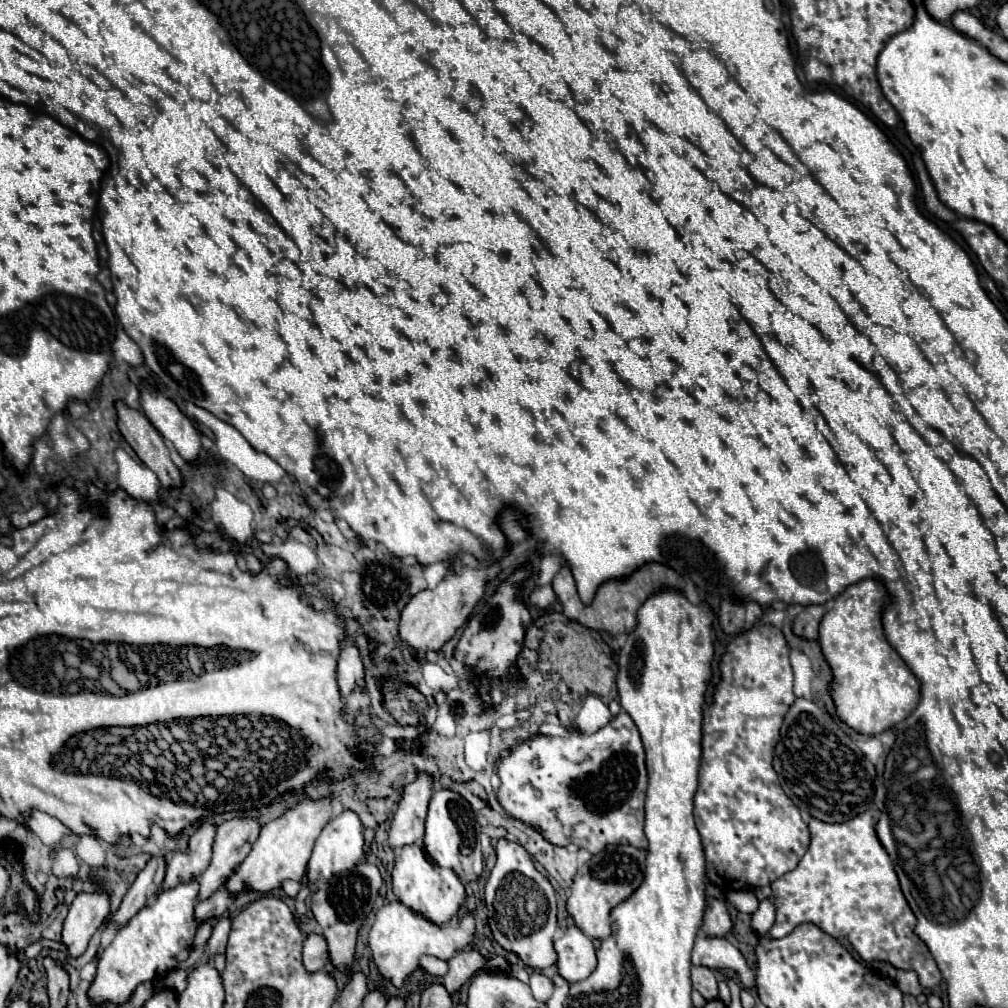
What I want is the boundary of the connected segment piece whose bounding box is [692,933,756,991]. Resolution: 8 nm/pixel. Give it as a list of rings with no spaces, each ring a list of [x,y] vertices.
[[[700,935],[696,937],[694,951],[692,951],[692,963],[704,965],[708,969],[732,969],[738,973],[742,985],[746,989],[756,989],[756,975],[754,969],[748,965],[744,955],[726,939]]]

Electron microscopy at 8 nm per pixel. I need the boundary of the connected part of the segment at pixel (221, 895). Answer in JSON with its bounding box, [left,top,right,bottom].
[196,885,234,923]

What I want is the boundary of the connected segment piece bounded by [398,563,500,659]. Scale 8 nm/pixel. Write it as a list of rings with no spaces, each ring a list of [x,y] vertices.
[[[500,563],[496,567],[464,567],[462,575],[456,575],[452,569],[444,577],[444,581],[432,589],[432,591],[422,591],[420,595],[414,595],[410,603],[404,607],[400,625],[398,625],[398,635],[402,643],[406,643],[416,659],[426,659],[428,651],[440,651],[446,641],[452,639],[456,629],[460,629],[474,605],[480,601],[486,585],[486,575],[496,577],[500,571]]]

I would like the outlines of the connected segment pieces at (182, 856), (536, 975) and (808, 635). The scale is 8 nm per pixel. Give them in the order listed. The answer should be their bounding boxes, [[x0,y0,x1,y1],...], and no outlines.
[[162,823,216,889],[530,971,554,1001],[792,605,824,641]]

